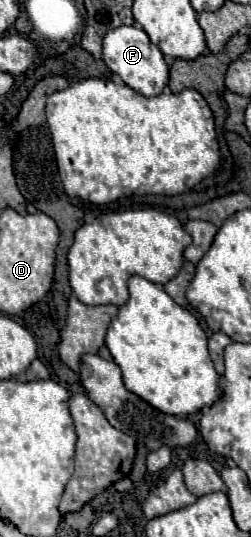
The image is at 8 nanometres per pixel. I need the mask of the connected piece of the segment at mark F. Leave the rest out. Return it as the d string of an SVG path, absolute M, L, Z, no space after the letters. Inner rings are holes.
M118 26L108 30L102 40L102 60L106 66L124 80L132 90L140 92L142 96L156 96L168 84L168 66L164 62L162 52L150 42L148 34L136 26Z

